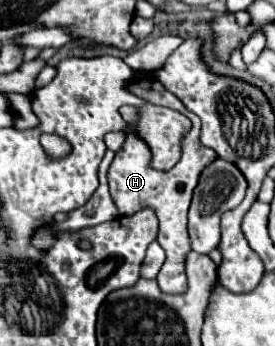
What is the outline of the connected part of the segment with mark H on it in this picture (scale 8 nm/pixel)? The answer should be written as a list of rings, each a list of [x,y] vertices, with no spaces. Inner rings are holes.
[[[140,75],[132,85],[130,91],[134,95],[138,95],[140,99],[154,103],[154,105],[162,105],[162,107],[170,107],[174,111],[180,111],[182,115],[186,115],[192,121],[192,129],[190,133],[184,137],[182,141],[182,157],[180,161],[170,169],[170,171],[158,171],[150,167],[150,159],[152,159],[152,151],[150,147],[136,135],[136,133],[126,133],[126,141],[122,145],[122,149],[116,153],[110,169],[108,169],[108,179],[110,179],[110,191],[112,191],[112,199],[118,205],[120,215],[134,215],[142,209],[152,209],[160,221],[160,231],[158,231],[158,243],[162,245],[162,249],[166,251],[166,265],[162,265],[160,273],[158,273],[158,285],[162,291],[166,293],[184,293],[188,289],[188,281],[186,281],[186,271],[184,271],[184,261],[186,255],[192,251],[190,247],[190,237],[188,237],[188,207],[190,207],[190,199],[192,199],[192,191],[198,185],[198,175],[200,169],[204,169],[208,163],[212,163],[212,159],[216,159],[214,149],[204,147],[200,143],[201,121],[197,115],[190,113],[178,97],[174,97],[170,91],[164,89],[164,85],[154,77],[154,75]]]

